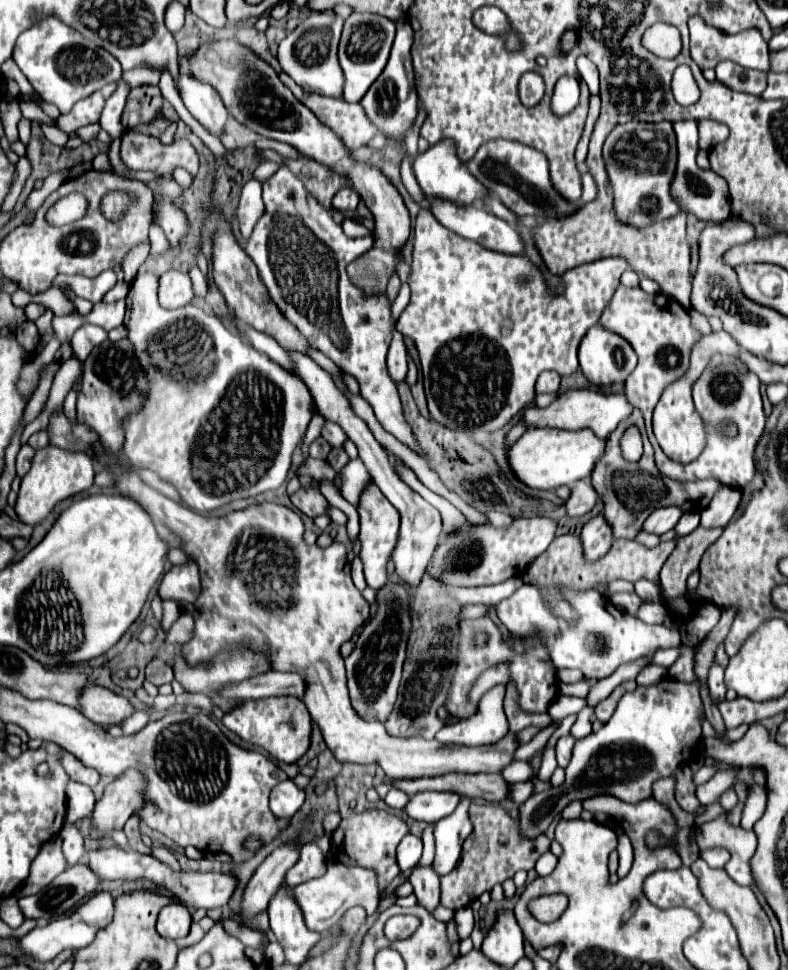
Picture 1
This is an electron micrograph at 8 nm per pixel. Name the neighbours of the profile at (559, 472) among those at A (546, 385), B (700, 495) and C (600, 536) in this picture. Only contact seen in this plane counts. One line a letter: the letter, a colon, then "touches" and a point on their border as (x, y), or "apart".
A: apart
B: touches (598, 459)
C: apart

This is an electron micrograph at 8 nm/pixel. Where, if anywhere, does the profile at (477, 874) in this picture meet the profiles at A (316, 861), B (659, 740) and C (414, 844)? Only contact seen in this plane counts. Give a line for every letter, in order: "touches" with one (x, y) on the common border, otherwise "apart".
A: apart
B: touches (524, 836)
C: apart

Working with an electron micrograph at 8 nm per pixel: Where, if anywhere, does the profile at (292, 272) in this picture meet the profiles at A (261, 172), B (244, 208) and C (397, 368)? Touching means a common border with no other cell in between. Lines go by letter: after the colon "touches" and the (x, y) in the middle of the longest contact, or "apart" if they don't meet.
A: touches (271, 175)
B: touches (263, 213)
C: touches (386, 357)

